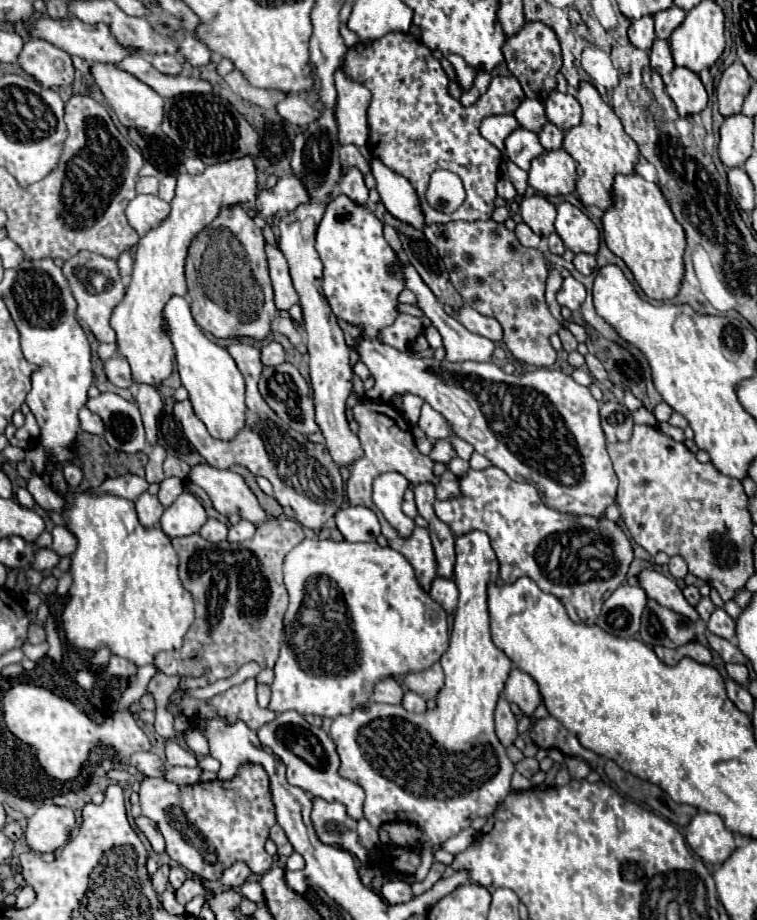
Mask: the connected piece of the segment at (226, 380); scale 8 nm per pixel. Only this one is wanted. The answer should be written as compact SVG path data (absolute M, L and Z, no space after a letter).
M171 297L165 305L165 319L169 323L169 337L175 347L175 361L183 387L189 393L195 415L205 423L211 437L233 441L245 427L245 381L233 357L213 341L209 341L191 317L189 303L183 297Z

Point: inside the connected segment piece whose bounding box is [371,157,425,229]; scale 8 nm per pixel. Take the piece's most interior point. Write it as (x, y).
(398, 196)

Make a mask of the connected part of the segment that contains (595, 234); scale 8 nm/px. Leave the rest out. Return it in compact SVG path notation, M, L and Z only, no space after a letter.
M561 203L557 207L555 231L563 239L565 247L573 253L591 253L599 251L599 231L593 221L571 203Z

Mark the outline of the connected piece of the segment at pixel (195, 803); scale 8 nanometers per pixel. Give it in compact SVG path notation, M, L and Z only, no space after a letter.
M243 765L239 773L231 781L205 781L197 785L175 785L167 779L143 779L141 789L141 811L145 817L157 823L159 831L165 837L165 853L183 865L187 871L199 875L201 879L217 881L223 871L235 861L245 861L249 869L257 875L263 875L273 859L265 851L265 843L269 839L269 829L275 825L275 809L269 793L269 777L259 765Z

